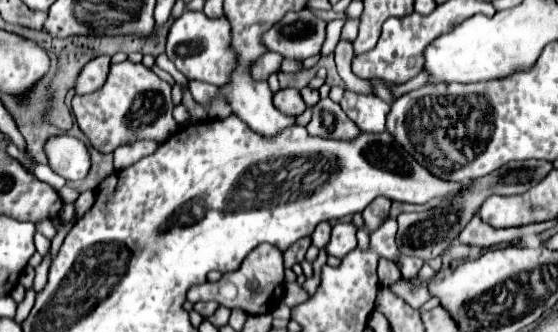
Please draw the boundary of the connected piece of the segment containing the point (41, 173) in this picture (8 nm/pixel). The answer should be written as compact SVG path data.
M36 164L36 168L34 168L34 176L36 176L38 180L50 184L54 190L60 190L60 188L64 186L64 182L66 182L66 180L62 180L62 178L60 178L48 164L46 164L46 166Z

